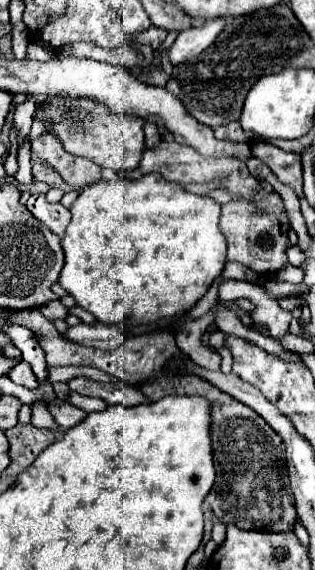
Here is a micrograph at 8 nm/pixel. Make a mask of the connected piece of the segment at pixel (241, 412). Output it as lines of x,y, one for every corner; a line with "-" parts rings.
175,374
175,376
161,376
137,386
149,400
159,400
165,394
199,394
211,404
211,446
213,446
213,462
215,462
215,484
207,494
207,504
211,506
213,514
223,524
235,524
241,530
269,530
269,532
285,532
293,528
293,520
297,518
293,494
289,488
287,472
285,472
285,448
281,438
269,428
269,424
255,414
249,406
241,404
239,400
227,396
207,380
201,380
195,374

